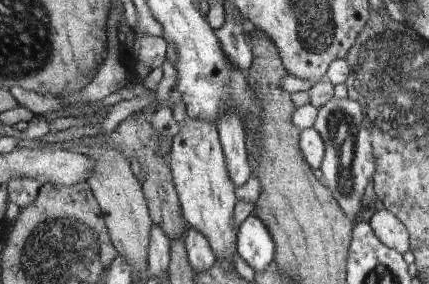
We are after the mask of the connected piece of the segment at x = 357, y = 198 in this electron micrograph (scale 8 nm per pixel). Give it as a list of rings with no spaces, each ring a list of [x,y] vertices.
[[[335,98],[319,110],[315,130],[325,140],[326,156],[322,165],[322,180],[339,202],[343,212],[354,219],[361,214],[365,188],[373,180],[373,146],[369,128],[363,124],[363,106],[351,98]]]

